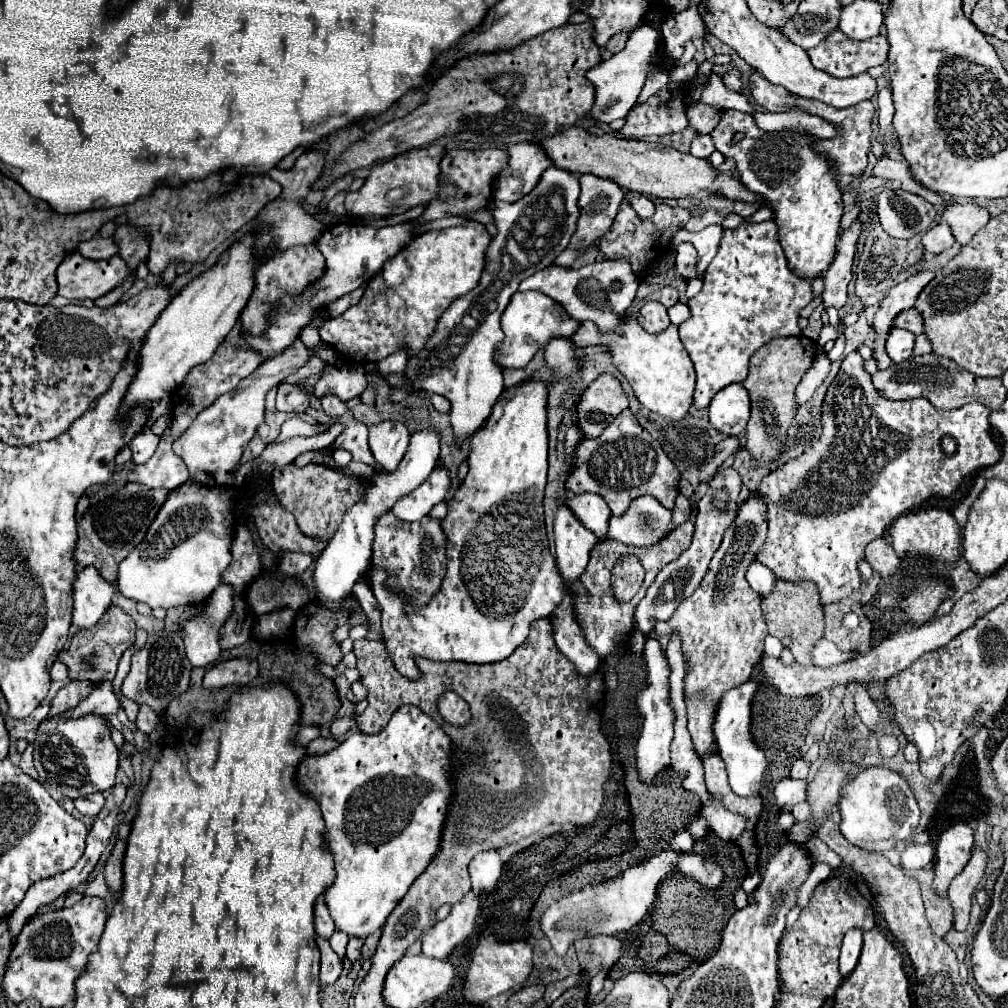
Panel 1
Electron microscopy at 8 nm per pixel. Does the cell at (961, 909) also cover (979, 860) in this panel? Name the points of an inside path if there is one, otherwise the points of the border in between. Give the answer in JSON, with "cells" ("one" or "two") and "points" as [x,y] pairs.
{"cells":"one","points":[[969,885]]}

